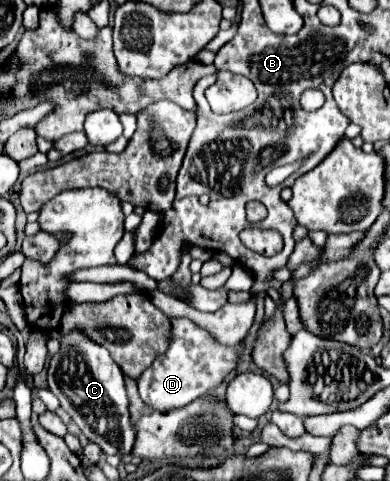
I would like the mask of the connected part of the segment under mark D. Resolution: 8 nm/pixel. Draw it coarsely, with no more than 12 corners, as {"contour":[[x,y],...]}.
{"contour":[[186,318],[140,376],[140,398],[184,408],[224,380],[240,344]]}

